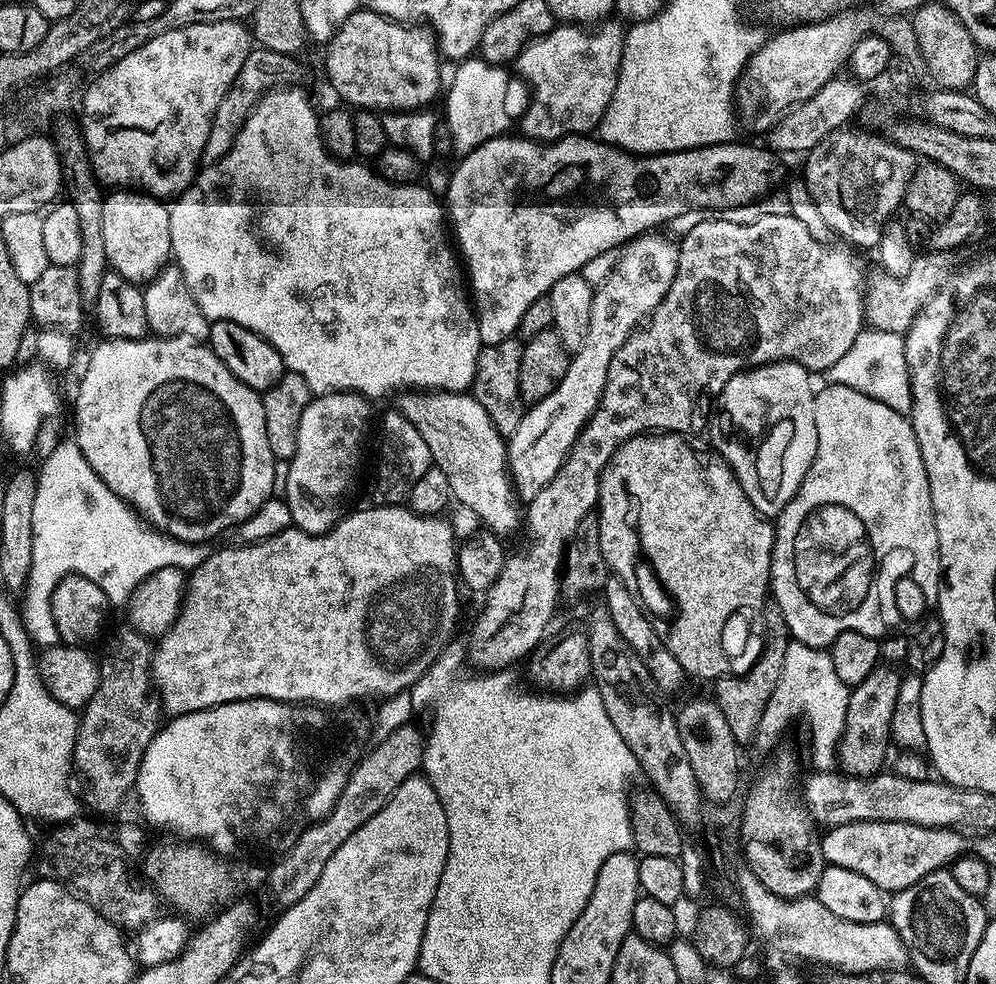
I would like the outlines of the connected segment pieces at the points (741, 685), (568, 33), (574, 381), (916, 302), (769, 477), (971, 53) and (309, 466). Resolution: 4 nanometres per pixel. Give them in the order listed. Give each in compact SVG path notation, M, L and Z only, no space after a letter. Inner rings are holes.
M769 599L764 606L764 649L760 656L740 676L722 676L715 681L714 699L722 714L726 714L726 723L730 725L730 730L734 734L737 745L751 745L756 739L756 731L762 719L762 712L766 708L766 702L770 699L770 694L781 677L783 662L785 661L786 648L790 641L790 633L786 626L786 618L782 618L782 606L778 602Z
M605 19L599 26L592 27L561 23L544 36L530 41L520 51L520 57L514 61L514 68L532 87L532 105L525 110L524 121L519 129L527 139L551 142L569 134L588 134L599 129L600 119L610 106L610 98L614 98L614 86L618 86L624 50L625 25L612 19Z
M641 235L623 249L624 254L615 261L606 282L594 291L586 342L582 342L578 351L571 353L562 382L558 382L549 396L529 407L522 422L518 422L518 430L507 437L508 471L521 501L534 499L538 490L542 490L542 486L546 486L546 482L550 482L568 461L580 433L600 407L614 354L618 354L632 333L651 317L666 290L670 290L670 282L674 282L674 274L678 270L680 250L675 243L670 244L656 235Z
M928 250L925 256L924 253L917 255L914 266L910 266L910 274L901 280L883 274L876 274L873 280L871 277L867 281L864 297L864 319L867 327L907 333L920 311L930 302L930 298L934 298L934 294L952 279L957 271L956 256L955 251Z
M773 360L771 364L758 364L736 373L714 400L714 411L710 416L711 447L721 460L731 466L746 498L750 498L750 502L765 518L780 515L802 486L816 457L818 426L814 426L814 387L811 379L813 377L808 369L795 360Z
M925 2L911 13L914 34L918 34L918 50L922 50L924 68L940 83L944 90L964 90L969 87L976 73L978 49L974 38L970 38L970 30L962 26L962 22L942 2Z
M325 392L317 395L306 406L306 410L302 410L302 422L298 422L298 446L292 459L287 461L288 477L282 485L282 496L292 515L293 525L301 532L318 536L340 523L340 499L347 494L348 487L352 484L352 475L356 472L356 463L360 460L360 439L363 438L364 427L368 424L367 406L369 407L365 399L355 393Z

